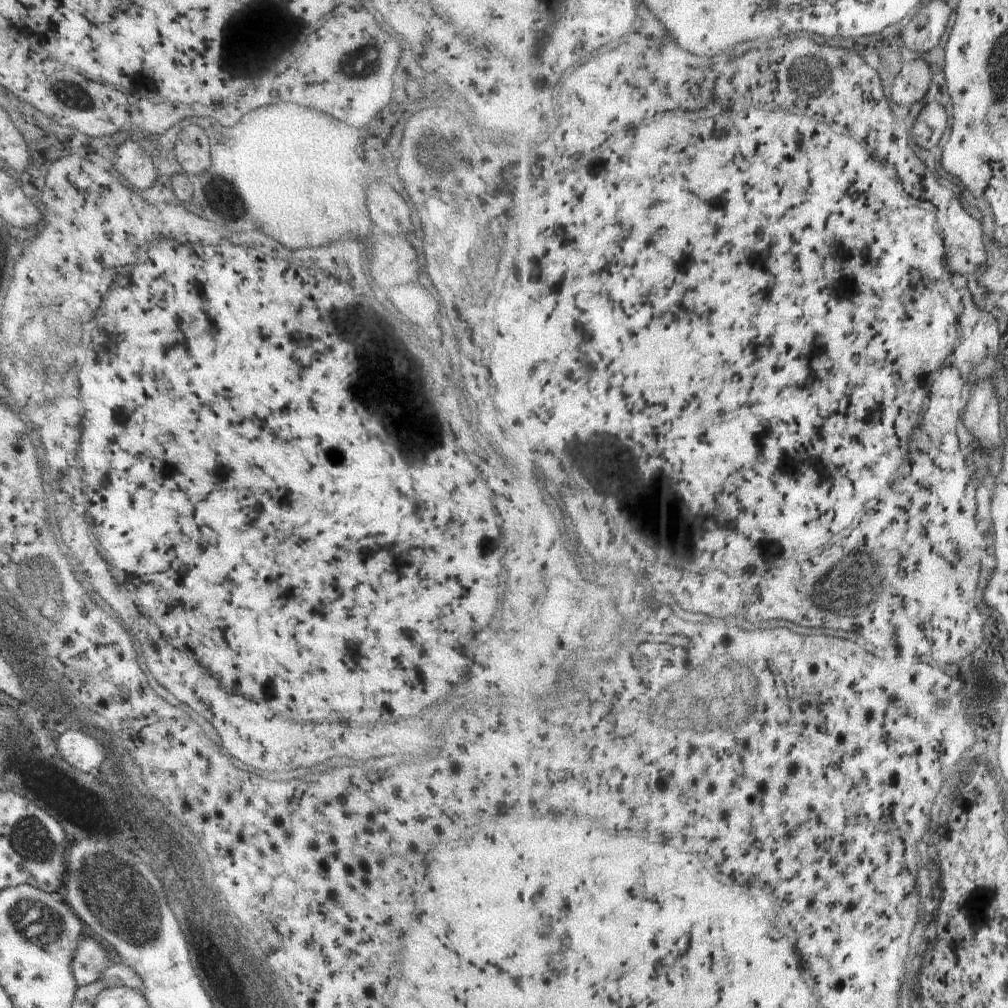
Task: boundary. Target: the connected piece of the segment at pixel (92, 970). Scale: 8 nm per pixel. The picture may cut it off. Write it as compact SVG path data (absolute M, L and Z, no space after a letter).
M86 938L78 945L71 969L80 987L99 980L111 964L103 942L96 938Z

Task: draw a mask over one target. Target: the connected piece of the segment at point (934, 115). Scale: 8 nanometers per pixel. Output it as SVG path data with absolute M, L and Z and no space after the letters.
M930 102L920 114L918 124L914 128L914 136L918 138L920 146L926 150L936 148L948 128L948 120L950 120L948 110L940 102Z

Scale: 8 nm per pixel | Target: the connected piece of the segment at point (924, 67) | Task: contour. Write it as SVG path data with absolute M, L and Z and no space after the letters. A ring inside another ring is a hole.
M926 60L908 62L894 86L894 100L904 106L922 102L932 84L932 70Z

